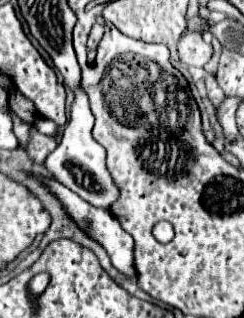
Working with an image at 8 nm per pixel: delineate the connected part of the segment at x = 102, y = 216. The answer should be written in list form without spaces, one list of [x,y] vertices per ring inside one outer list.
[[[34,175],[34,179],[40,183],[40,185],[44,185],[58,201],[60,201],[60,205],[62,205],[62,209],[66,211],[66,215],[78,225],[78,229],[80,231],[84,231],[90,239],[94,239],[94,241],[98,241],[104,249],[106,249],[106,253],[110,255],[110,261],[112,261],[112,265],[124,275],[124,277],[128,277],[128,279],[134,279],[136,281],[136,269],[134,269],[134,255],[132,255],[132,251],[134,251],[134,239],[132,239],[132,235],[128,235],[124,229],[122,229],[122,225],[118,223],[118,219],[114,217],[114,215],[110,215],[110,211],[108,209],[98,209],[98,207],[92,207],[88,201],[84,201],[84,199],[80,199],[80,195],[76,195],[74,191],[68,191],[68,187],[64,187],[64,185],[60,185],[60,181],[58,179],[54,179],[54,177],[42,177],[42,175]]]

